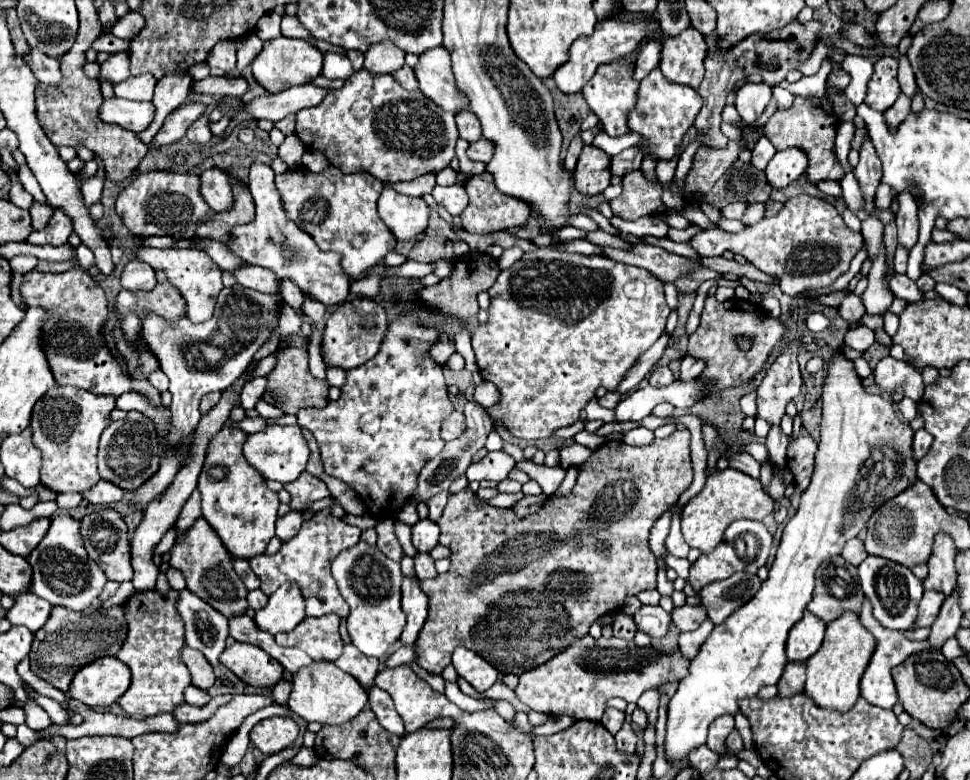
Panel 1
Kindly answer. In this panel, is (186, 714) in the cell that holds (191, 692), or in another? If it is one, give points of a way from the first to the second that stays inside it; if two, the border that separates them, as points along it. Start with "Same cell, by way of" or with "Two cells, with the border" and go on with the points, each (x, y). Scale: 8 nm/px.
Two cells, with the border (186, 702), (189, 705), (195, 707), (204, 707), (212, 699), (212, 696)

